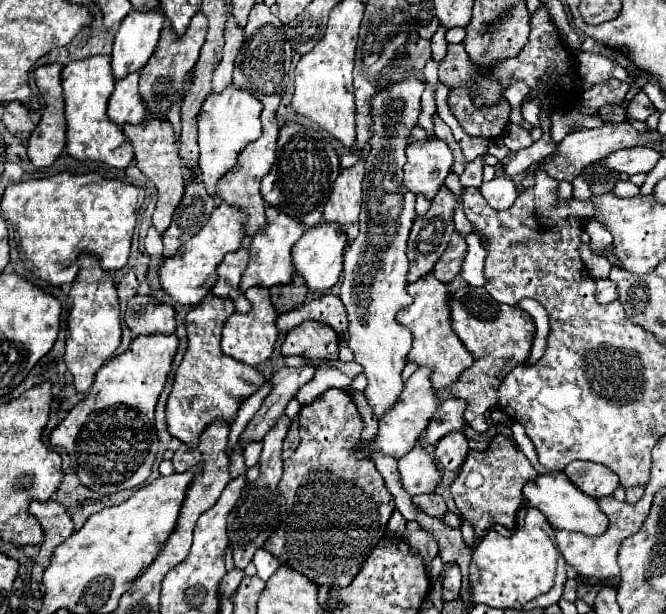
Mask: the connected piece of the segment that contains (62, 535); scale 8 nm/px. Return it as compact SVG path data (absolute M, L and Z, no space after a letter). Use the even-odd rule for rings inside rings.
M55 500L47 502L31 502L29 504L29 514L35 516L43 528L43 544L39 558L51 558L53 550L73 534L73 522L67 510L57 504Z

